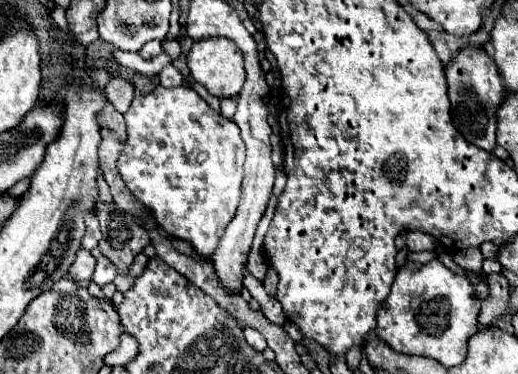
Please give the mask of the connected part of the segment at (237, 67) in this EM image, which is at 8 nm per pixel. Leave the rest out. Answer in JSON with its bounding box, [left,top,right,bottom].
[188,37,244,97]

